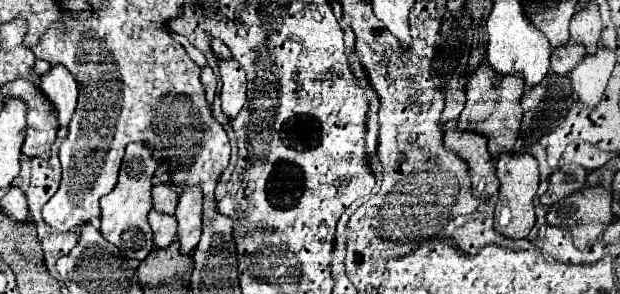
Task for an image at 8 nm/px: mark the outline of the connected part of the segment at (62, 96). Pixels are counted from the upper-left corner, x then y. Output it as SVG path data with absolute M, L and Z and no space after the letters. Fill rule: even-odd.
M56 64L46 74L40 76L40 90L56 108L60 128L66 128L76 110L76 98L78 98L78 84L74 76L66 70L66 66Z

